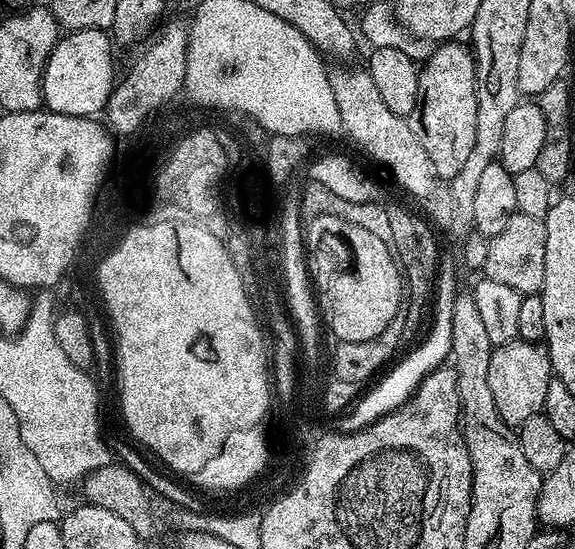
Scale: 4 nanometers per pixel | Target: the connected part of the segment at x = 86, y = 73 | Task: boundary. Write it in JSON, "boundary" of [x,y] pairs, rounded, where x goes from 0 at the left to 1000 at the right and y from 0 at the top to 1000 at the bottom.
{"boundary":[[[129,53],[106,66],[77,124],[73,173],[82,204],[157,215],[183,204],[188,177],[205,146],[195,113],[195,82],[197,69],[179,53]]]}

